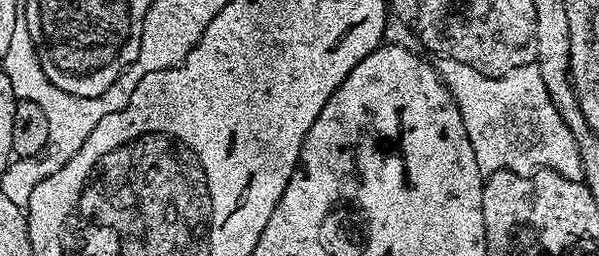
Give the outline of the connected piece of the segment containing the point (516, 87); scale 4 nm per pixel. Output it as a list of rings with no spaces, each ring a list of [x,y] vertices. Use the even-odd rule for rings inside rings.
[[[440,57],[437,69],[440,80],[449,88],[461,112],[461,120],[465,120],[465,132],[469,132],[469,144],[473,144],[473,152],[477,156],[477,168],[484,176],[502,170],[518,174],[534,174],[536,170],[552,170],[565,176],[565,180],[583,182],[581,156],[577,152],[573,132],[569,132],[557,108],[553,108],[553,100],[549,100],[549,92],[545,88],[545,80],[541,80],[538,65],[522,66],[500,78],[490,78],[477,72],[477,68],[469,68],[469,64],[461,64],[452,58]]]

